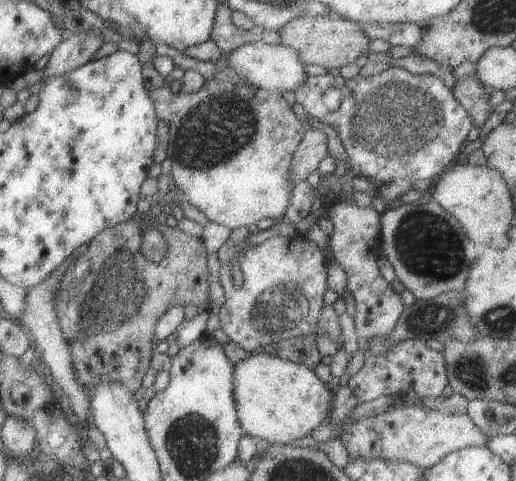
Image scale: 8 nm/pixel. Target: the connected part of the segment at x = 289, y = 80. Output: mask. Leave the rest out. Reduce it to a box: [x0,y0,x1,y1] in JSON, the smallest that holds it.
[223,42,309,92]

